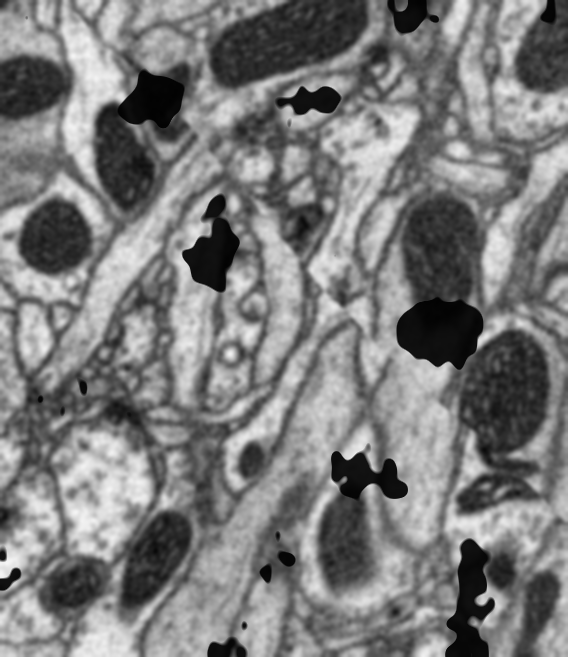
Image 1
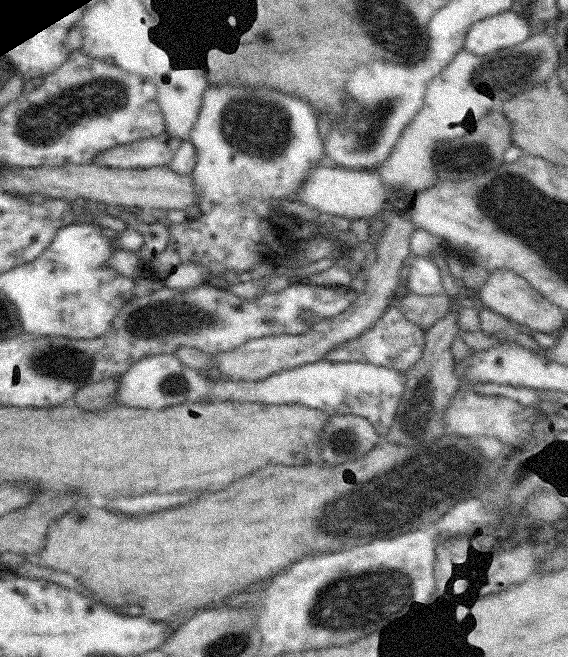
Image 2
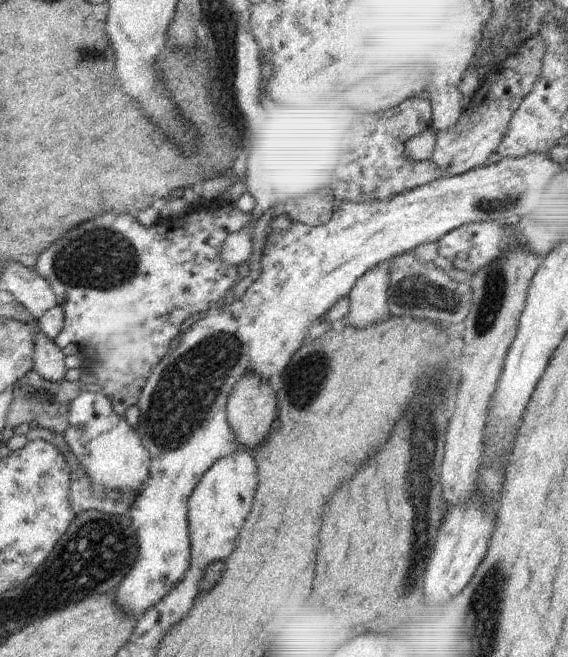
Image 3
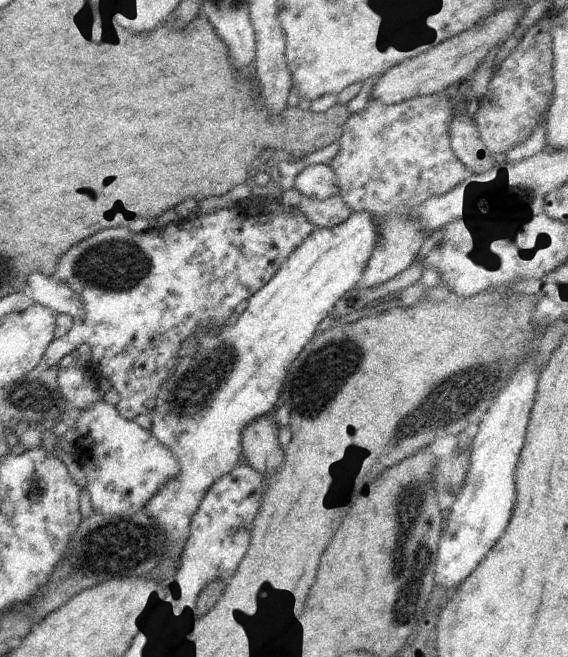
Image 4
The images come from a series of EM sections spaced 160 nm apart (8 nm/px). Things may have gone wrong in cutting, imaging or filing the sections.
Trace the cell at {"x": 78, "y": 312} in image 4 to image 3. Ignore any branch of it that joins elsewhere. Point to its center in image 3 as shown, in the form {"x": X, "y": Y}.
{"x": 31, "y": 291}

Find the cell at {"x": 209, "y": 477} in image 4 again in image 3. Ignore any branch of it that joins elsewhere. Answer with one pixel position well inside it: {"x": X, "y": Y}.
{"x": 184, "y": 425}

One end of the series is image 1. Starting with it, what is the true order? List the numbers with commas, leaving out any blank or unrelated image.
1, 2, 3, 4

